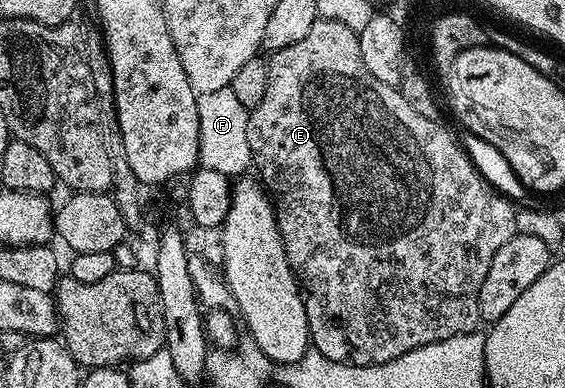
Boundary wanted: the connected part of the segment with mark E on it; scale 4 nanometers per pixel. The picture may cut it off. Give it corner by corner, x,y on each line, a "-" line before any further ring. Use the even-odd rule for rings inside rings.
318,17
307,37
295,41
295,45
287,45
287,49
272,52
267,62
267,94
257,107
250,110
247,142
251,145
253,167
258,171
256,174
277,212
277,228
285,246
287,261
303,292
312,350
323,353
323,357
336,363
370,367
395,361
395,357
403,357
403,353
411,353
411,349
477,331
483,323
479,313
479,289
483,289
483,277
487,277
487,269
491,269
495,253
499,253
499,249
503,249
503,245
507,245
507,241
518,234
518,208
513,207
507,196
500,195
491,184
485,183
476,165
469,160
468,153
444,127
444,122
415,113
415,109
403,101
397,87
371,77
367,65
363,65
359,34
347,25

